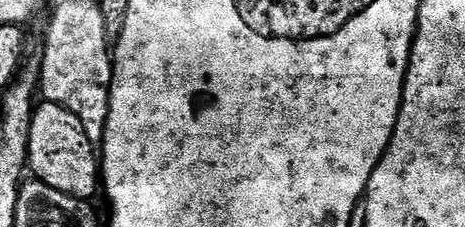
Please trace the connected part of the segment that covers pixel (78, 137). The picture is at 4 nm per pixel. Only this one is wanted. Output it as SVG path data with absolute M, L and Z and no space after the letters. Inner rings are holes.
M43 101L30 124L28 161L31 173L53 189L72 194L78 199L93 199L100 188L100 158L93 137L79 116L58 103Z

